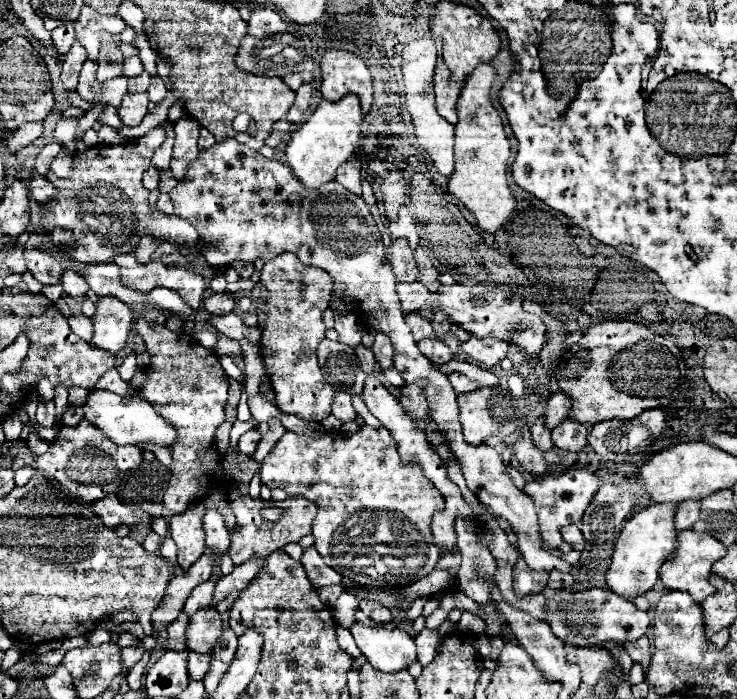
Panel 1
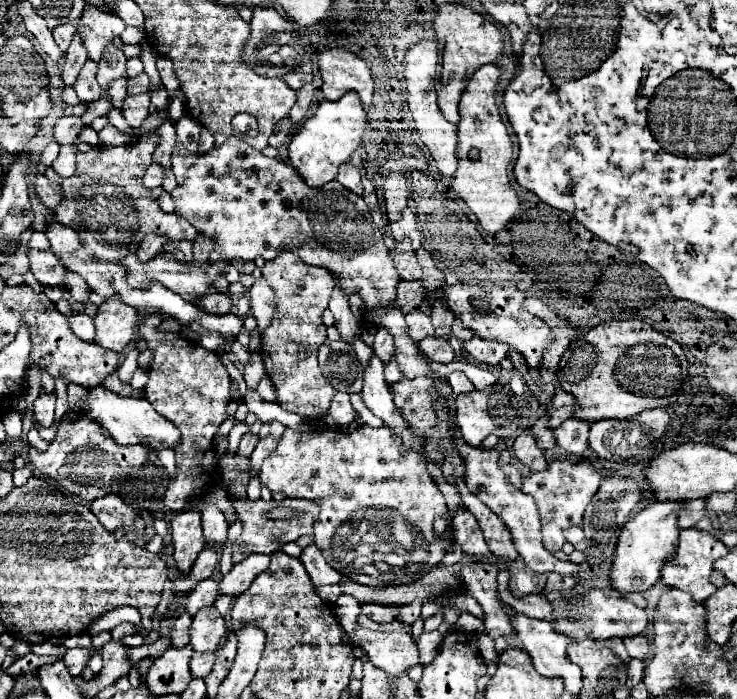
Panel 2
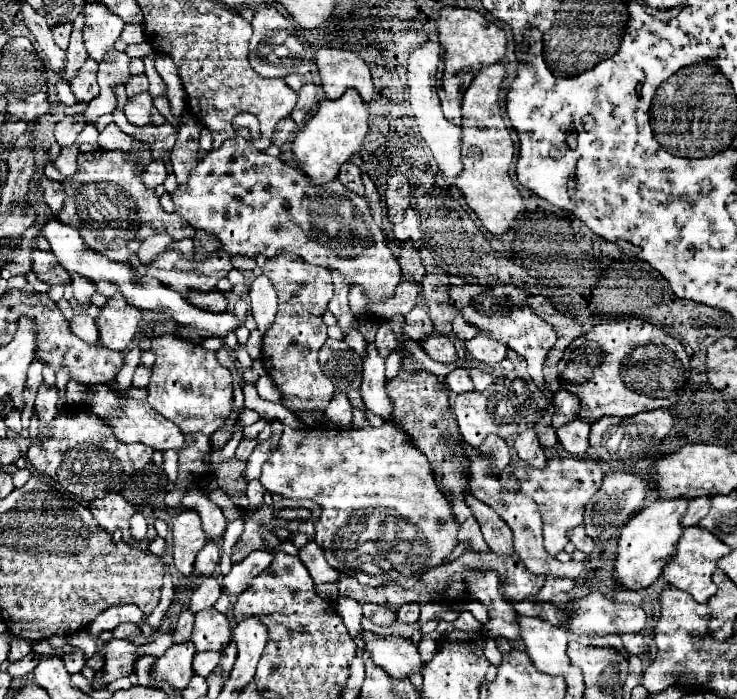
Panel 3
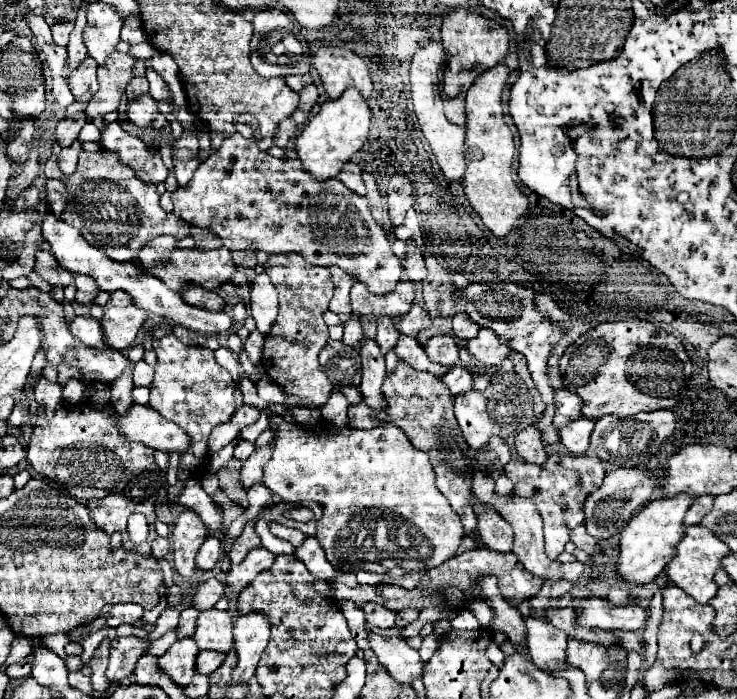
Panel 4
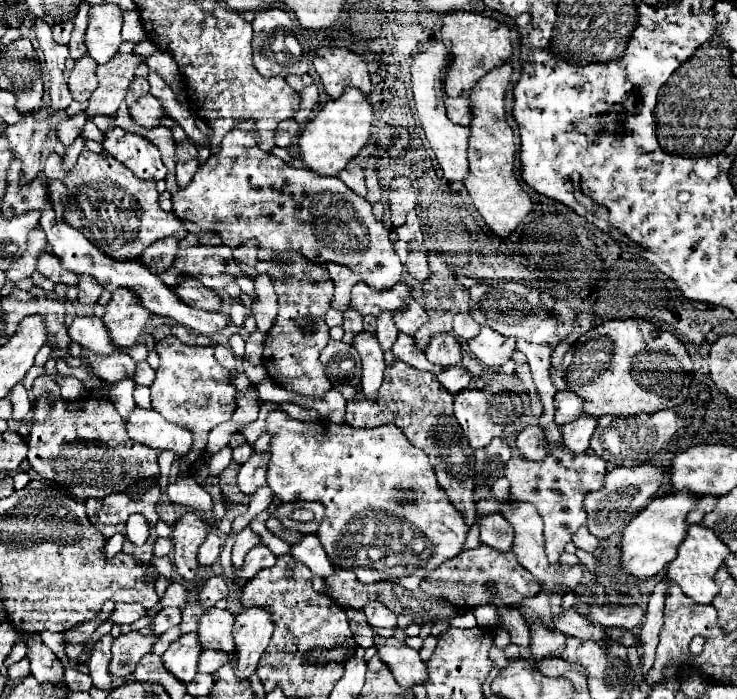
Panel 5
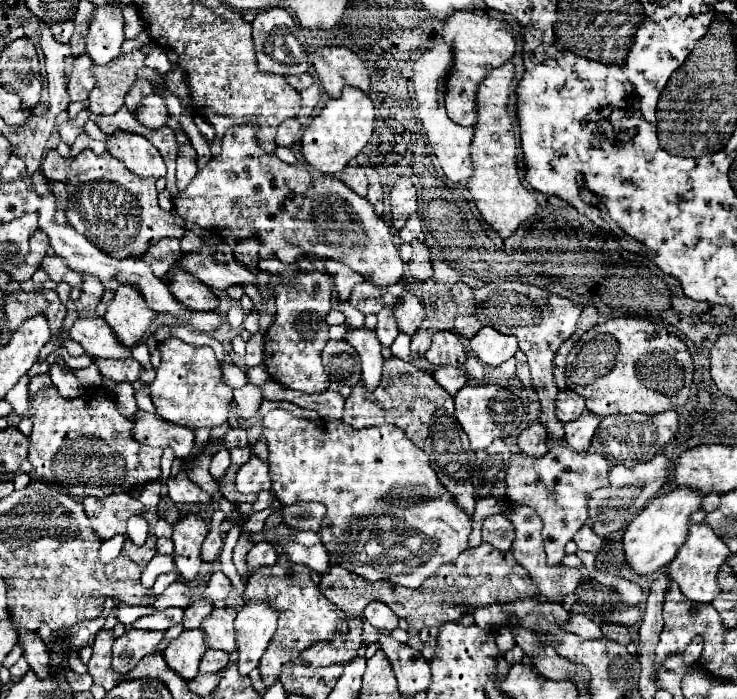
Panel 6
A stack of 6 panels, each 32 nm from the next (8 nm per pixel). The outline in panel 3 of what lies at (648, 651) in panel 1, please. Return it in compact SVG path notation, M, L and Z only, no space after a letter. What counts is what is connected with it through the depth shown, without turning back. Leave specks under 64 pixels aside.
M642 632L638 636L622 636L622 642L624 642L628 654L642 656L642 654L648 652L648 644L646 644L646 638L644 638Z

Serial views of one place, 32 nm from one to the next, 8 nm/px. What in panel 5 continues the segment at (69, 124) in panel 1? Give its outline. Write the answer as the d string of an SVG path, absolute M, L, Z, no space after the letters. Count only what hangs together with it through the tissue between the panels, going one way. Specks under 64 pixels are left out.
M84 112L78 114L78 116L74 116L74 118L62 120L62 122L56 126L56 136L58 136L58 140L60 140L64 146L70 146L70 144L80 136L82 126L84 126L86 120L88 120L88 116L86 116Z

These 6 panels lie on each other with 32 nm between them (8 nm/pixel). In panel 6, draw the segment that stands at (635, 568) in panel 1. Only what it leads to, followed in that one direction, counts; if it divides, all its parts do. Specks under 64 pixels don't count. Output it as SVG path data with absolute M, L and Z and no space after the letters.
M676 488L660 498L654 498L648 504L648 508L644 508L626 526L626 532L622 538L626 564L640 576L652 574L652 572L668 566L674 560L680 544L688 536L688 516L700 508L700 500L702 500L702 494L688 490L688 488Z

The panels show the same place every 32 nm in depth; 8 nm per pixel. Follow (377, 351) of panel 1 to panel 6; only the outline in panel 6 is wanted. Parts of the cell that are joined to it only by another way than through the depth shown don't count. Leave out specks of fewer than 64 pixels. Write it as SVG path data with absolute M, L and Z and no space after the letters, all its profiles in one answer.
M382 308L378 312L378 326L376 326L376 336L380 340L380 344L384 348L390 348L392 342L396 340L398 336L398 326L396 326L396 320L394 320L394 314L392 314L392 308Z

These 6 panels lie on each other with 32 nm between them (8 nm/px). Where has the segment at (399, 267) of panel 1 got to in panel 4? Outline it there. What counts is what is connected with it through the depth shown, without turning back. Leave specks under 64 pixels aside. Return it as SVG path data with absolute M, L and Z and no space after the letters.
M408 241L407 245L406 258L400 259L400 264L404 270L404 280L400 281L423 281L428 275L424 257L420 248L413 241Z

